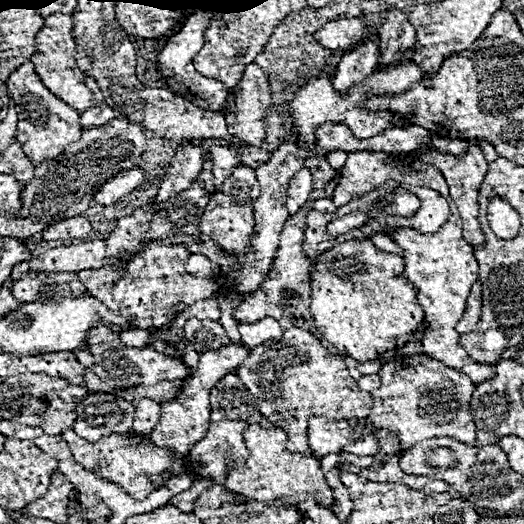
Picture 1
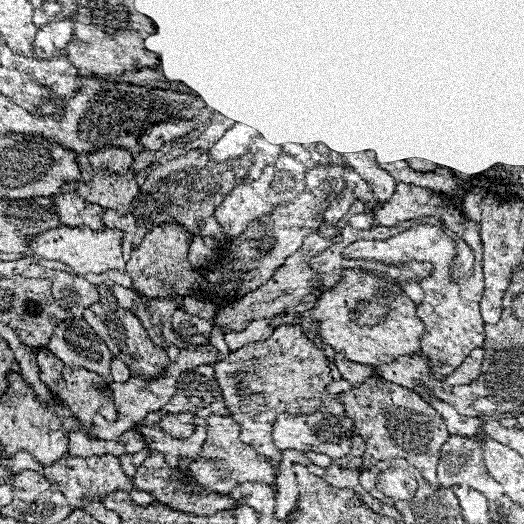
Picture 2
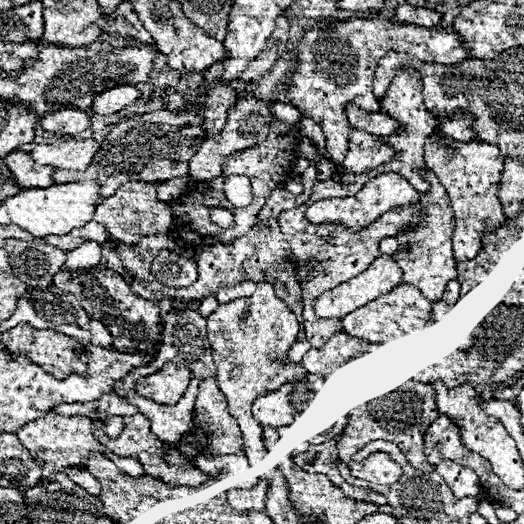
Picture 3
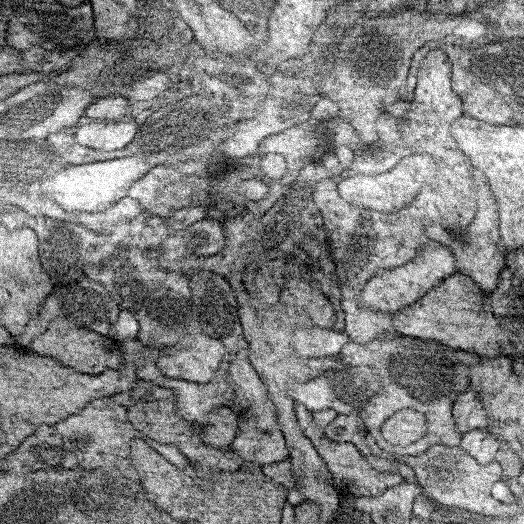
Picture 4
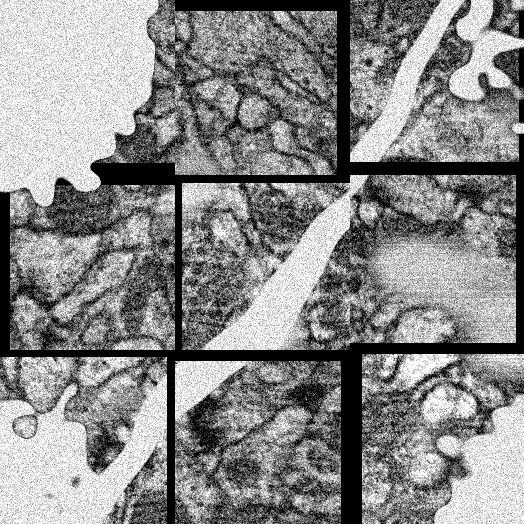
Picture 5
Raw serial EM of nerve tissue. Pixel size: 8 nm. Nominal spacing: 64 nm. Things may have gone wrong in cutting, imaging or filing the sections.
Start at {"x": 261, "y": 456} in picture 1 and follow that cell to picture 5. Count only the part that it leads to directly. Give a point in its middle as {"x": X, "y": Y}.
{"x": 222, "y": 152}

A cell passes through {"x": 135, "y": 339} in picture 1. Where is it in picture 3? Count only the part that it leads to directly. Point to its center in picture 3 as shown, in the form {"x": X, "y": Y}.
{"x": 88, "y": 256}

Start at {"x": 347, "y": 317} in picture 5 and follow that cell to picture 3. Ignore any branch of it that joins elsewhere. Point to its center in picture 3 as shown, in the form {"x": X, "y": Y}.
{"x": 171, "y": 269}

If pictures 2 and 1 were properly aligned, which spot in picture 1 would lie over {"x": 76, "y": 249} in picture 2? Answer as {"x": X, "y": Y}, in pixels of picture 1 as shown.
{"x": 53, "y": 323}

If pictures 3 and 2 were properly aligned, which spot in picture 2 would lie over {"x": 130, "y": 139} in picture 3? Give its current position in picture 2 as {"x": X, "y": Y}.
{"x": 164, "y": 180}

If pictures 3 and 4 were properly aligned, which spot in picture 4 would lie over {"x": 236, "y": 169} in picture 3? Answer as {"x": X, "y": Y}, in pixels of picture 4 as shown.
{"x": 274, "y": 148}

